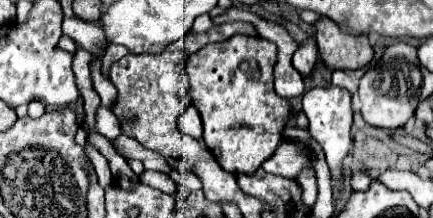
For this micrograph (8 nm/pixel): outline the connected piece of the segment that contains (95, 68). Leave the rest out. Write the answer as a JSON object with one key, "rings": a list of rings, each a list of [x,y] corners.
{"rings":[[[93,62],[91,78],[93,87],[101,99],[101,104],[110,108],[117,98],[117,89],[110,80],[103,76],[101,70],[99,70],[99,62]]]}

